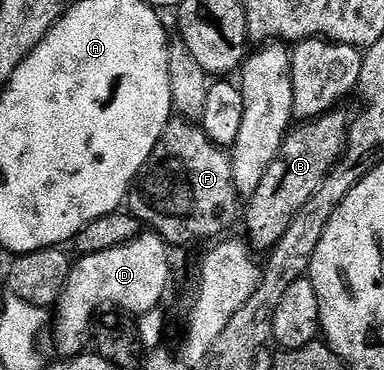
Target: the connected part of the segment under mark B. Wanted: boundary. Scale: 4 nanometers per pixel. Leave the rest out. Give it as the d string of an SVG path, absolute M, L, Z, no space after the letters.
M340 112L323 113L320 117L313 117L310 121L289 128L284 134L278 155L270 167L266 167L266 175L262 175L258 191L247 198L242 213L242 221L244 217L244 225L248 228L246 240L253 250L270 251L278 239L286 235L286 227L294 223L294 215L298 215L298 211L310 203L314 191L318 191L320 184L328 178L328 172L343 157L344 147L348 143L350 117Z

